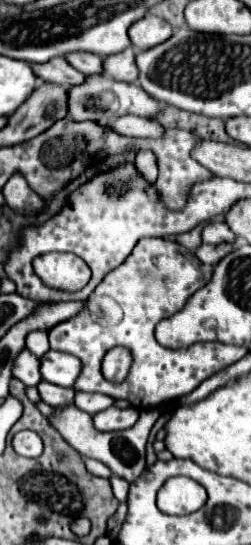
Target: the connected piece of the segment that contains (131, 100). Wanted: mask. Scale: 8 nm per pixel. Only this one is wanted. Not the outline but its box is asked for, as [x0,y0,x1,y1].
[68,73,164,123]

